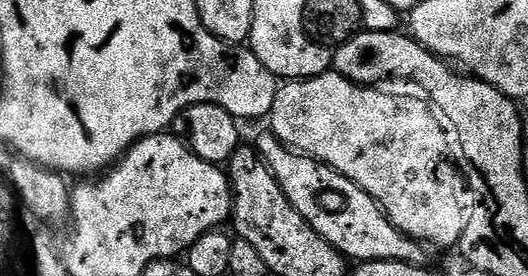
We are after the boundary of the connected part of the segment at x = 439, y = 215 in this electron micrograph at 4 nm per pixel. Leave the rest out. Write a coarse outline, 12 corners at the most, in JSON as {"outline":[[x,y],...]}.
{"outline":[[332,70],[268,127],[353,180],[402,236],[460,245],[438,113]]}

